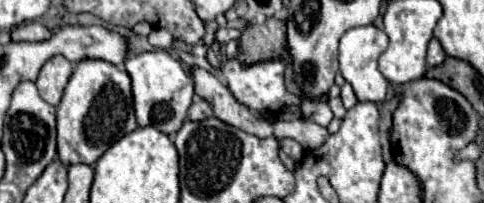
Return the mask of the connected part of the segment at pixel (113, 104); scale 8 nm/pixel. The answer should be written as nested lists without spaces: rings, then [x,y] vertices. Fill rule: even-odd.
[[[81,60],[69,78],[69,84],[63,92],[61,104],[57,106],[57,154],[59,160],[65,166],[71,164],[89,164],[93,166],[101,154],[121,140],[125,134],[133,132],[137,128],[135,112],[133,112],[133,96],[131,96],[131,78],[125,70],[119,70],[117,66],[103,62],[103,60]]]

